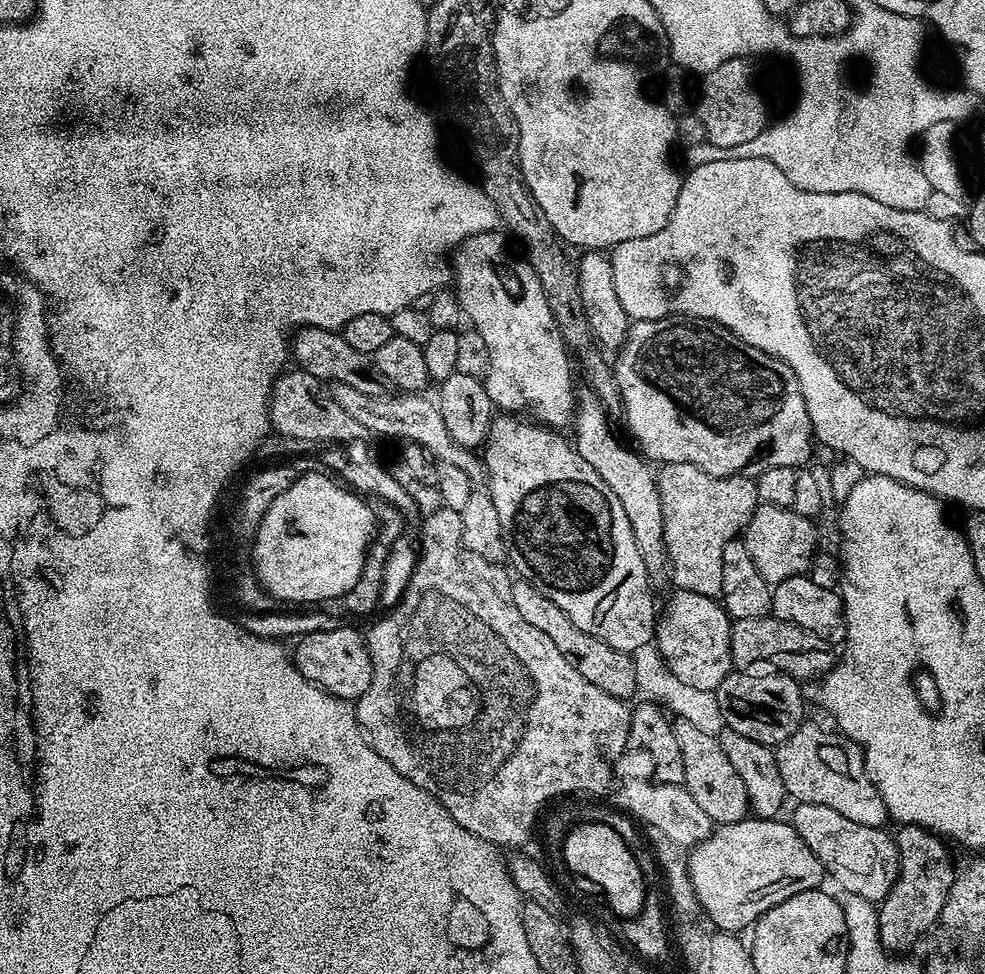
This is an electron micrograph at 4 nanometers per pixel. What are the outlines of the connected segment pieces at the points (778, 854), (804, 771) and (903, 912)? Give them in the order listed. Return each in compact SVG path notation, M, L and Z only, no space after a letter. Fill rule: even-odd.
M745 818L733 824L719 825L702 843L687 853L687 858L690 882L694 886L694 894L698 894L698 902L702 902L702 910L710 914L712 925L717 930L733 934L743 933L743 928L744 931L751 929L756 919L766 910L778 906L778 902L786 902L786 898L794 894L819 888L826 875L814 851L806 846L791 823L780 818Z
M805 722L798 731L790 734L790 738L786 738L784 744L775 749L778 774L782 774L785 793L794 797L797 802L830 806L851 821L860 822L864 826L884 828L889 823L890 817L886 810L886 802L882 802L882 794L878 794L874 782L870 782L870 774L866 774L864 749L839 731L831 731L827 732L816 724Z
M902 824L895 829L894 839L900 869L893 888L878 904L878 934L886 951L908 954L932 927L937 927L942 906L946 906L946 894L950 894L950 886L956 880L958 868L952 865L953 849L949 841L928 828Z

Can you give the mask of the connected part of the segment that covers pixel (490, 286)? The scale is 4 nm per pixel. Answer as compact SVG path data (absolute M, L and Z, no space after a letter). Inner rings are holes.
M493 230L468 236L460 243L454 252L454 295L467 323L482 334L486 350L490 350L490 366L483 381L493 405L501 413L523 414L553 430L560 430L574 416L578 395L577 389L572 389L574 364L564 347L564 339L554 322L554 314L542 290L542 282L538 282L538 274L534 274L527 260L519 255L511 256L503 239L505 237L499 231Z

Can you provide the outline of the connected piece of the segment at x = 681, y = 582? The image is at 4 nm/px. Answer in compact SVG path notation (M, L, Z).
M666 464L656 476L656 489L662 498L664 519L664 545L668 551L670 580L679 590L690 590L694 594L719 597L722 590L722 550L731 540L743 533L757 506L756 481L747 475L711 476L696 464Z

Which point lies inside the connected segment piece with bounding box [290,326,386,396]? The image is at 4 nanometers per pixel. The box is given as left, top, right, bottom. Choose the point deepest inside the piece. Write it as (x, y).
(325, 353)

